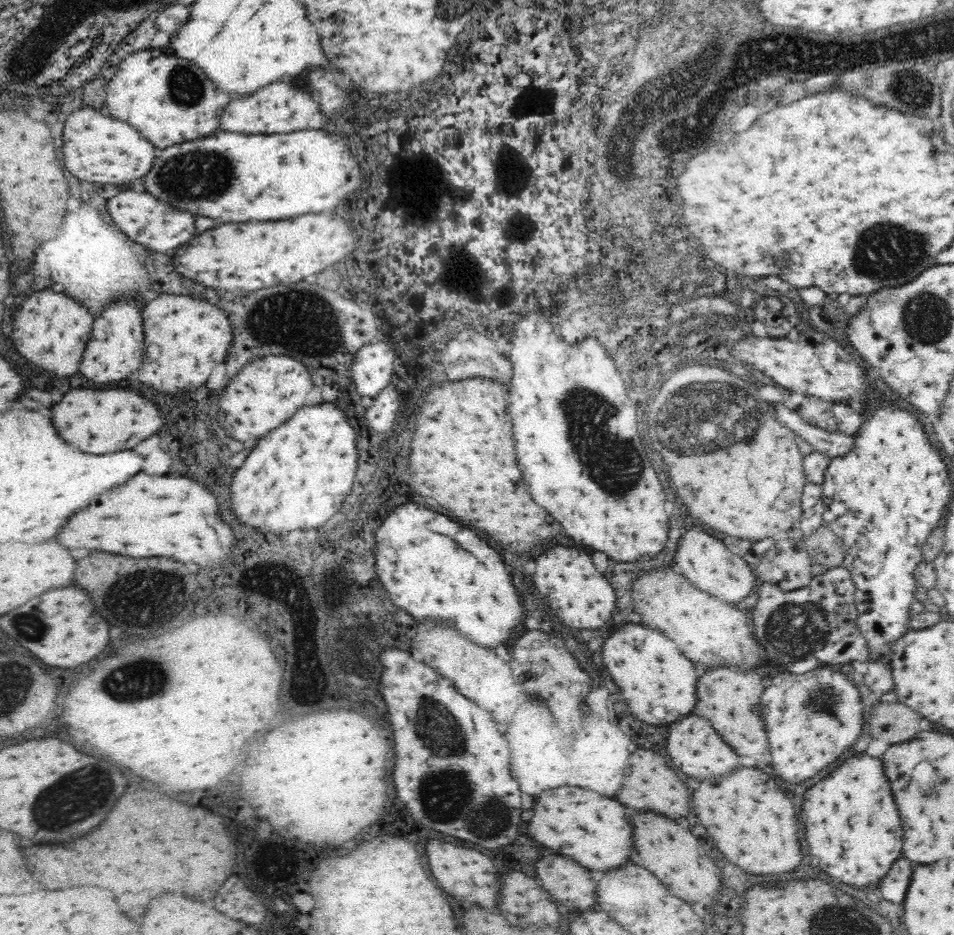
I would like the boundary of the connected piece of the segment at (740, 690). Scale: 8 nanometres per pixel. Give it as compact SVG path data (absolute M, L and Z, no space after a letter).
M726 668L706 672L698 680L698 704L696 704L694 714L698 718L710 720L710 724L720 734L720 738L730 748L734 748L736 754L740 756L756 754L758 746L764 750L768 744L768 734L764 728L764 720L762 720L762 702L760 702L760 712L752 708L752 702L756 702L754 698L760 698L762 690L764 688L754 672L740 674L740 672L726 670Z

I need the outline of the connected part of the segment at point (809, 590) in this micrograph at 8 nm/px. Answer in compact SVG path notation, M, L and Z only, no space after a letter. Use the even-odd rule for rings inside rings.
M818 568L808 586L796 590L783 591L776 585L759 583L758 603L753 611L755 638L770 660L780 660L780 664L848 665L852 661L868 661L866 641L854 624L857 615L851 574L840 568Z

